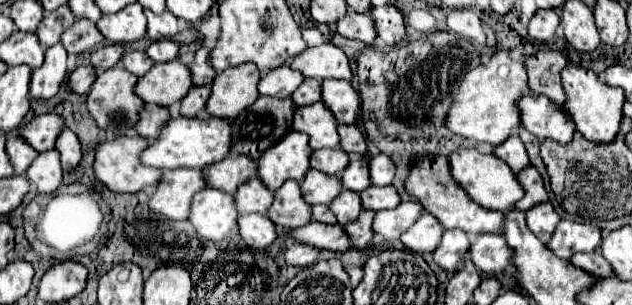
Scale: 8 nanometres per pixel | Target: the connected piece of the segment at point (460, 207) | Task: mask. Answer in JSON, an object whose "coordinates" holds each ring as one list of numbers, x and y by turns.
{"coordinates":[[439,155,439,157,417,159,409,177,407,177,405,189,417,201,421,201,425,211,435,215,445,229,457,229,459,227,461,231,465,231,469,235,503,233,503,213,501,211,489,211,489,209,473,203,473,199,469,199,469,195,465,195,463,187,457,187,457,183,453,183,453,175,449,175,447,157]]}

